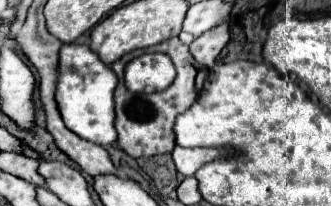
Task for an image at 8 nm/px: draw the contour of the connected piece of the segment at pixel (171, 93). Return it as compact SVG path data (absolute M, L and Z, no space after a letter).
M170 38L164 40L144 52L162 52L168 54L172 60L176 60L176 80L172 82L172 86L168 86L168 90L158 92L158 94L132 94L128 92L126 84L124 84L124 66L136 58L134 52L122 56L120 60L116 60L112 64L112 70L118 76L118 86L116 86L116 132L118 132L118 146L132 158L140 158L140 156L156 156L156 154L170 154L174 150L174 120L178 114L182 114L190 104L194 104L194 100L198 98L198 90L196 90L196 76L198 76L198 68L194 64L194 56L190 54L188 46L184 46L180 42L180 38Z

